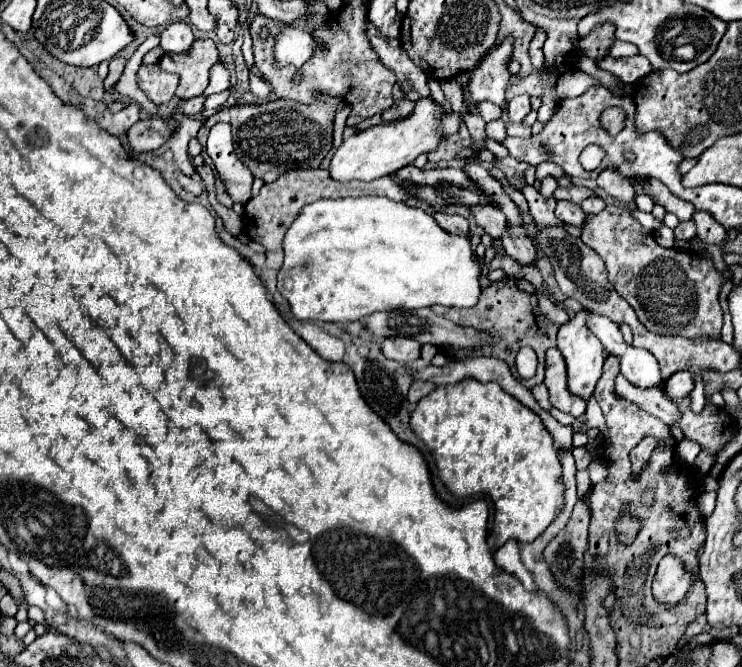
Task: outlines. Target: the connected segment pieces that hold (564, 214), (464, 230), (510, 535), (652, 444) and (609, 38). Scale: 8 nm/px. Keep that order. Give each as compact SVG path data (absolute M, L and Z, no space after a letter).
M560 200L556 204L556 216L566 222L566 224L572 224L572 226L578 226L582 228L584 226L584 220L586 220L586 214L582 212L582 208L574 202L566 202L566 200Z
M436 212L434 214L434 220L438 222L438 226L450 234L464 234L464 236L470 236L470 226L468 226L468 220L462 218L462 216L450 216L450 214L444 214L444 212Z
M462 380L458 384L452 386L438 386L432 394L424 396L418 404L416 410L410 416L410 428L414 430L414 434L428 446L428 450L434 456L436 468L438 468L438 478L442 480L442 484L446 486L448 492L452 492L456 498L470 498L470 496L488 496L494 502L494 522L492 522L492 532L496 534L496 546L504 546L508 540L516 540L516 542L532 542L536 536L540 536L548 524L552 524L552 520L560 514L560 508L564 508L564 482L562 482L562 464L558 460L558 448L554 446L554 440L550 436L550 432L544 428L542 420L524 404L520 404L514 396L506 394L500 384L496 382L478 382L478 380Z
M644 438L632 452L630 452L630 460L632 460L632 470L636 472L636 466L644 466L652 455L652 450L656 448L656 440L654 438Z
M604 22L604 24L598 24L588 36L584 36L580 40L580 50L590 56L590 58L604 58L610 50L610 44L616 40L614 38L614 24L610 22Z

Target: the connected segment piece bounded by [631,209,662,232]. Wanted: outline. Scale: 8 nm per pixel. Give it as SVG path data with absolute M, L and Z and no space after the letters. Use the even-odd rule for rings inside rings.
M638 209L632 210L632 216L637 220L640 220L640 224L644 226L647 230L656 231L662 226L662 222L654 218L652 213L645 213Z

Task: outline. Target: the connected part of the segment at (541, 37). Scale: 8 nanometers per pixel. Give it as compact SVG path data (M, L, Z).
M538 30L532 44L530 44L530 58L532 58L532 64L534 64L536 70L542 70L542 64L544 64L544 56L542 56L544 40L546 40L546 32Z

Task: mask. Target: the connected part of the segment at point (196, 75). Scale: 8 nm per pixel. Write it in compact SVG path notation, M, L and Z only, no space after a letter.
M197 39L188 54L164 54L160 68L166 72L180 72L176 96L182 100L200 96L210 80L210 68L222 62L216 44L210 39Z

